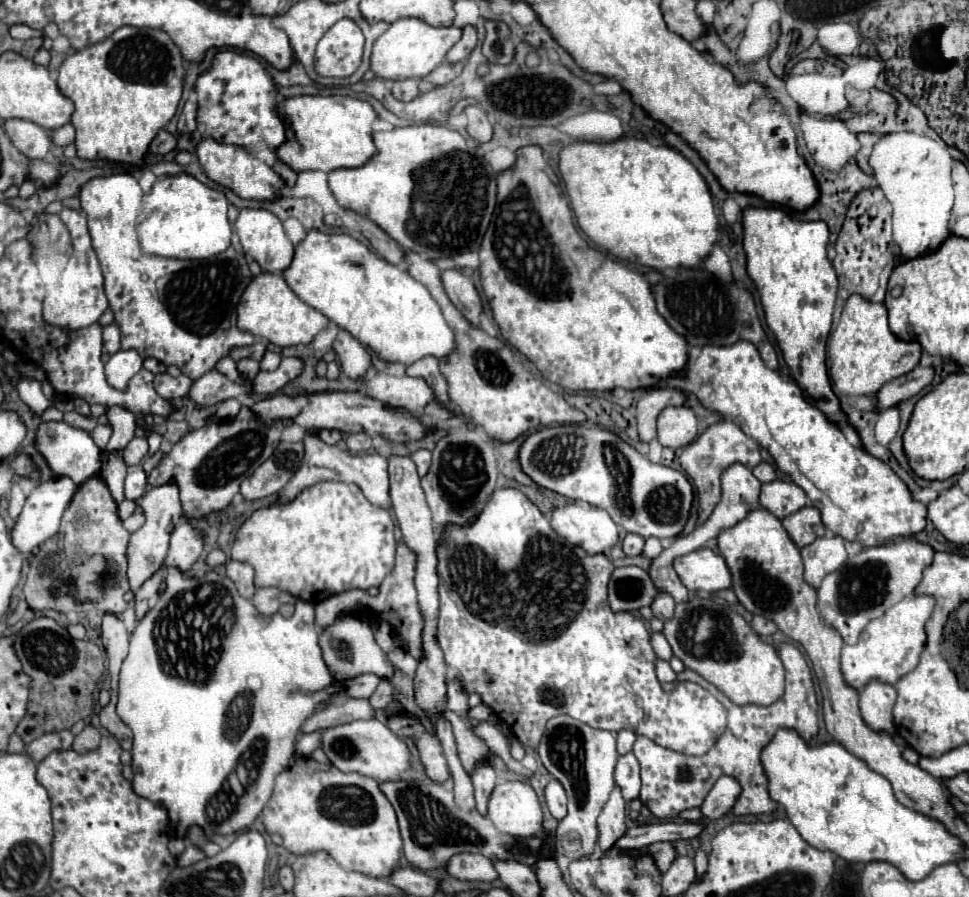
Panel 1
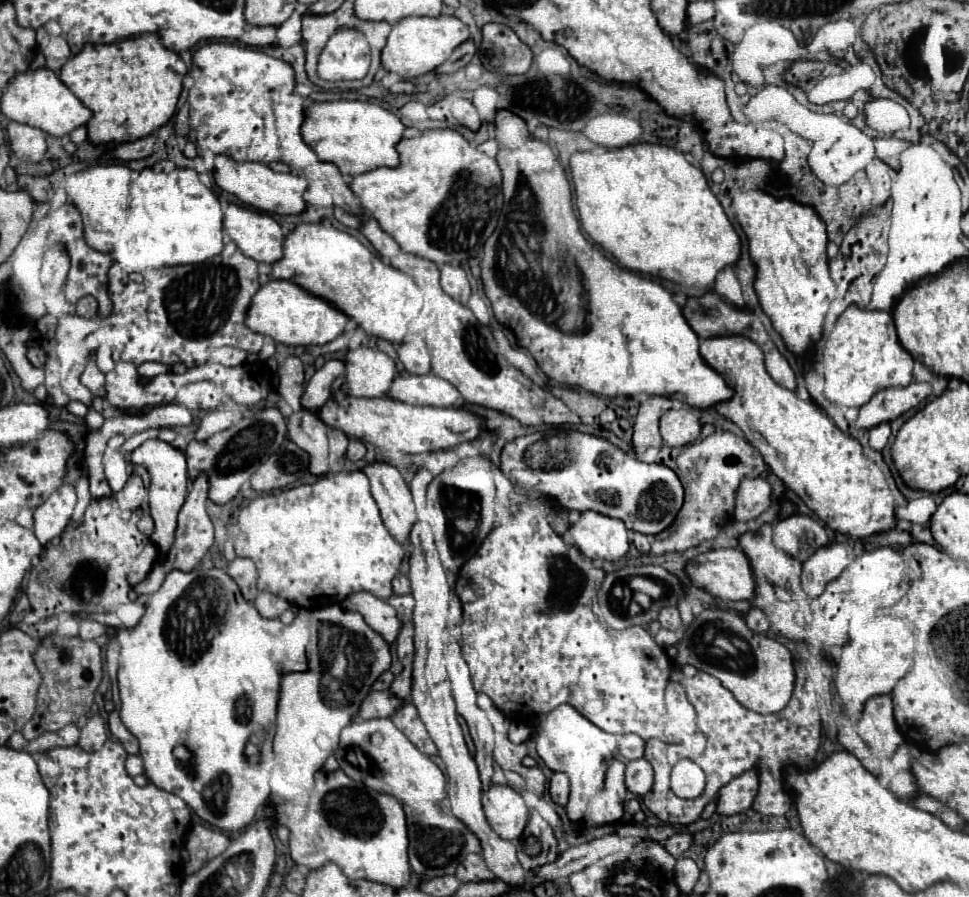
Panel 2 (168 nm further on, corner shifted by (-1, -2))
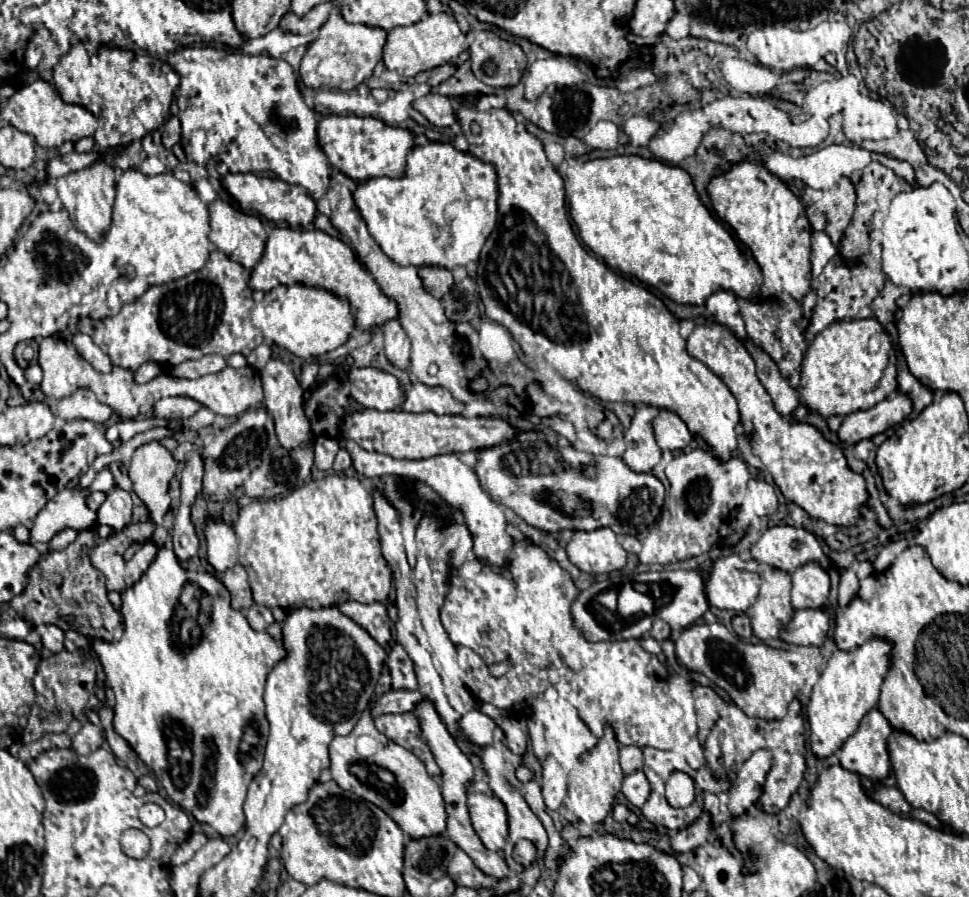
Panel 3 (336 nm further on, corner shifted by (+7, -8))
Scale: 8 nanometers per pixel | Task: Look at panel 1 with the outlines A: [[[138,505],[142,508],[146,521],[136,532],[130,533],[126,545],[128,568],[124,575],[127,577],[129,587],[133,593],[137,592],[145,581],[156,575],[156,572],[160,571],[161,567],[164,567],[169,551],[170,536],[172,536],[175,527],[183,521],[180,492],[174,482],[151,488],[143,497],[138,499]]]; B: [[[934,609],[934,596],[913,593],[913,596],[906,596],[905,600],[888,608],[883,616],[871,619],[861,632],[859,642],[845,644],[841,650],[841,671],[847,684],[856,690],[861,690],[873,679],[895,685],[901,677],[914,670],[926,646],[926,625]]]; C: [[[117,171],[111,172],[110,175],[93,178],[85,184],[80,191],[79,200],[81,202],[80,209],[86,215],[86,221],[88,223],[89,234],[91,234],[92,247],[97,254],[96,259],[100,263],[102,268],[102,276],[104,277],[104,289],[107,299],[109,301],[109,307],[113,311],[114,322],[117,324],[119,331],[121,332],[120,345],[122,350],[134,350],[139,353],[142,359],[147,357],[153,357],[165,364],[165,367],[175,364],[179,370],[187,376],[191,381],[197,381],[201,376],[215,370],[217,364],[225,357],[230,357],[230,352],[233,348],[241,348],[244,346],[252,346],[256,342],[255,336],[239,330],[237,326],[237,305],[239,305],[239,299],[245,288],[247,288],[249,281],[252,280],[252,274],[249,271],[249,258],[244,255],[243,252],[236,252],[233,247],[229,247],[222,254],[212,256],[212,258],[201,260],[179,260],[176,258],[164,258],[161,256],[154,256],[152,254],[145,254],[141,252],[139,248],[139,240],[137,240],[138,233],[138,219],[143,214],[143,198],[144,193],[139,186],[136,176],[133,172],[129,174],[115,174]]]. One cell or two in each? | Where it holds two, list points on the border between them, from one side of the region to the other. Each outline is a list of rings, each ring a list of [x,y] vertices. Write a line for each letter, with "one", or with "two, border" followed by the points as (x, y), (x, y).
A: one
B: one
C: one

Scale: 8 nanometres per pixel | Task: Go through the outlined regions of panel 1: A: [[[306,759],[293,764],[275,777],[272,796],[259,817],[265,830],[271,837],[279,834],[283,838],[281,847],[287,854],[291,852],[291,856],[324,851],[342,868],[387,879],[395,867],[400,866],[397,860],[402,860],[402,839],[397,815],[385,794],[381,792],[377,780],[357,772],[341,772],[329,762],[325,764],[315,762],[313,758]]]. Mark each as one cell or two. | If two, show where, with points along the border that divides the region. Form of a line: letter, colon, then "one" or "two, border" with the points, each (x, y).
A: one

